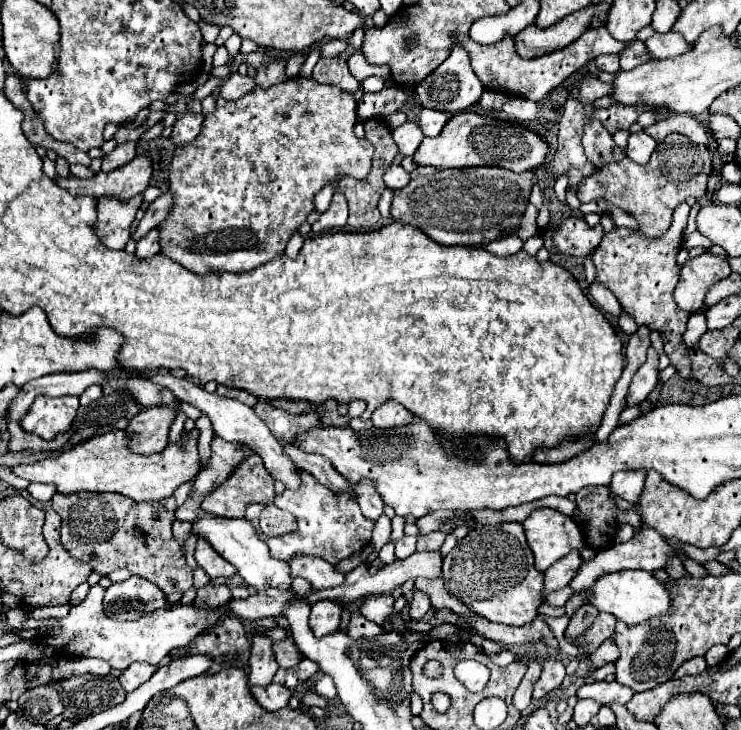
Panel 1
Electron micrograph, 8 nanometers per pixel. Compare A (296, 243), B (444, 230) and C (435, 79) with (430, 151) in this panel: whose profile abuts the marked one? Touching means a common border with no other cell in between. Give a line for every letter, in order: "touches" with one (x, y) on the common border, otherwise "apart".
A: apart
B: touches (484, 165)
C: touches (457, 112)

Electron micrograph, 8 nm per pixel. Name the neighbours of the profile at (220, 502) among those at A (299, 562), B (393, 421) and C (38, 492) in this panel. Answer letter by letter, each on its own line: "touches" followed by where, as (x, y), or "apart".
A: apart
B: apart
C: apart

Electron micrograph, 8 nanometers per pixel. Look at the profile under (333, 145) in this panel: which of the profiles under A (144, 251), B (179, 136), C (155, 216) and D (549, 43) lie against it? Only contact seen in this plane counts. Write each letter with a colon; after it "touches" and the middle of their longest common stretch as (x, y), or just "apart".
A: touches (158, 240)
B: touches (196, 137)
C: touches (169, 208)
D: apart

